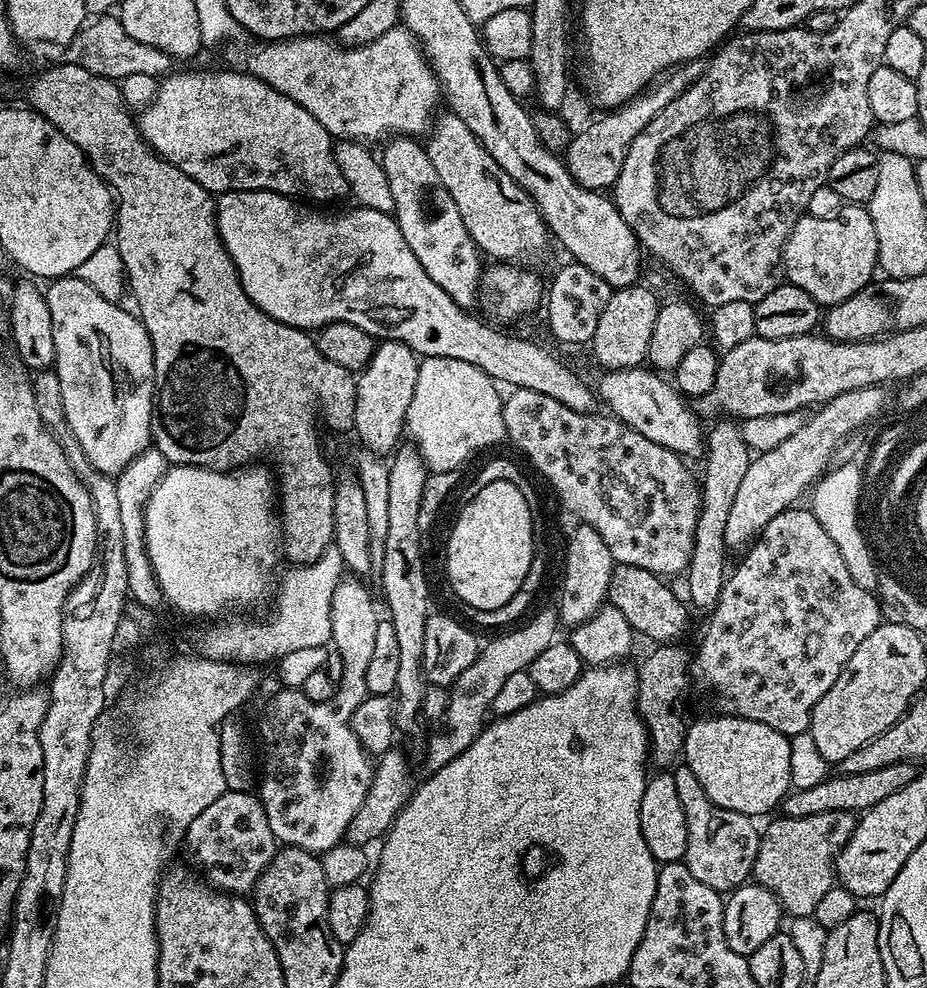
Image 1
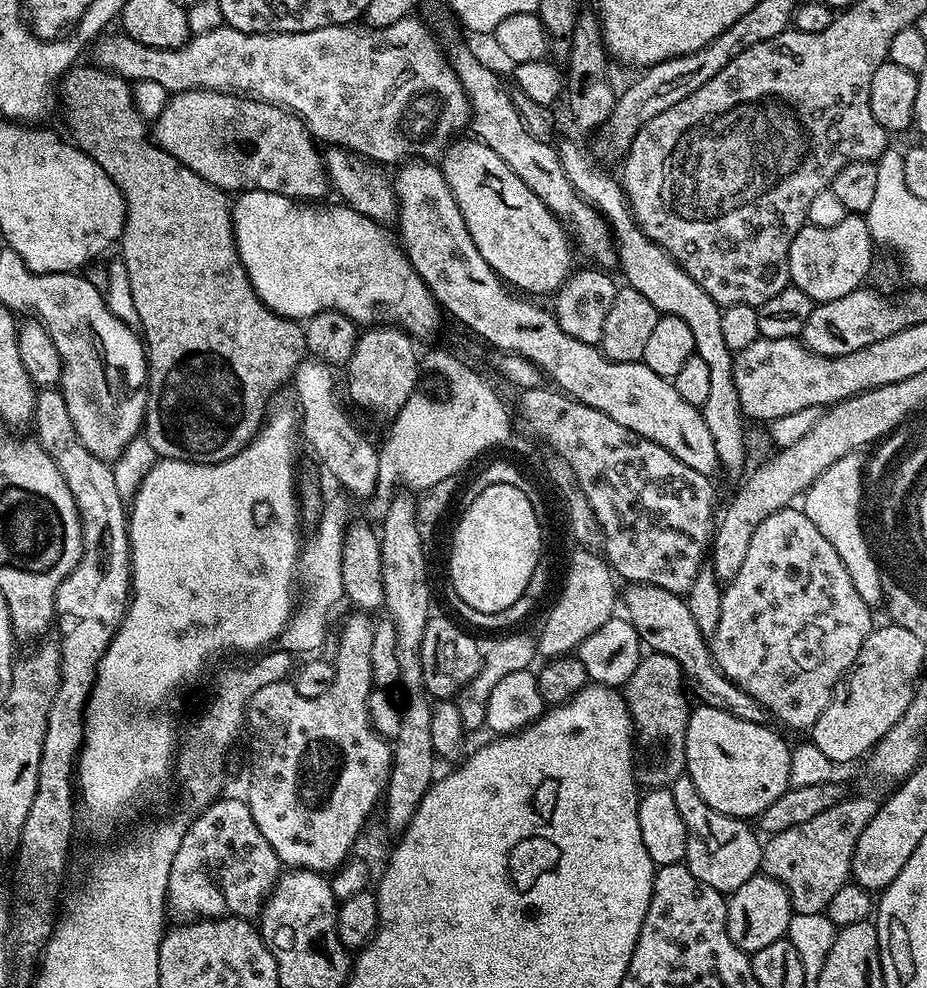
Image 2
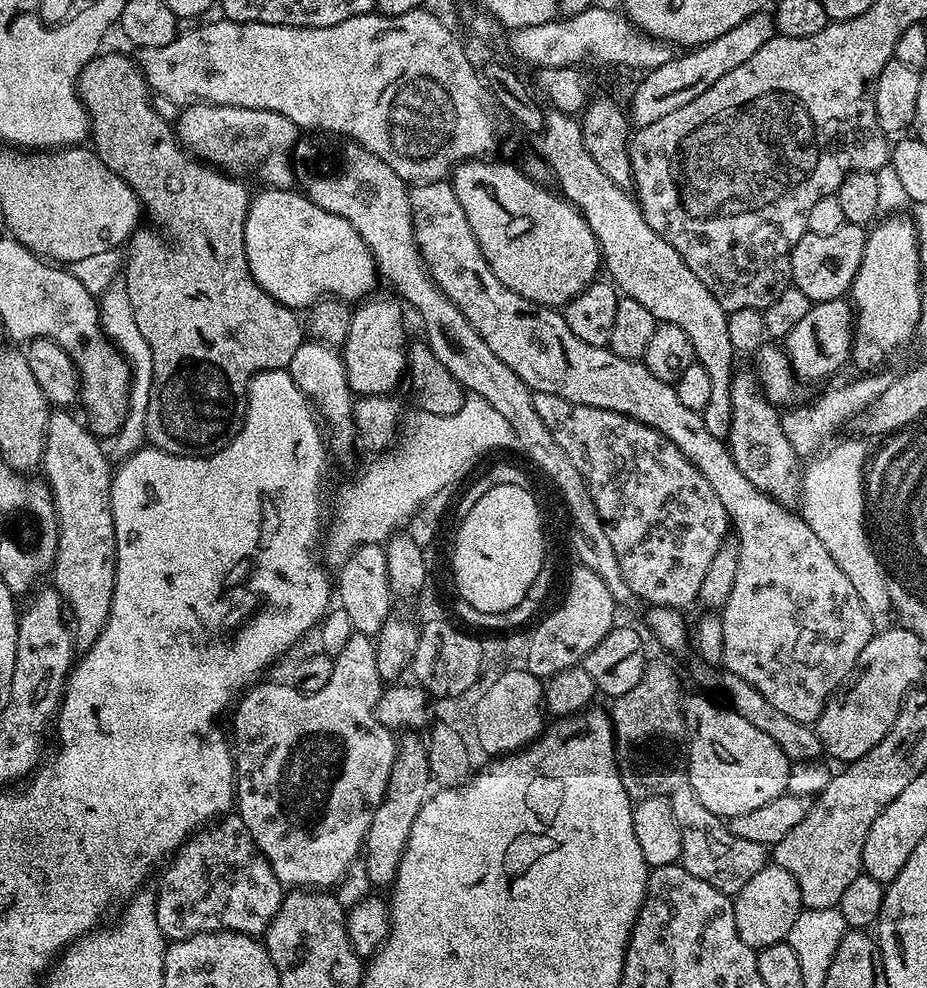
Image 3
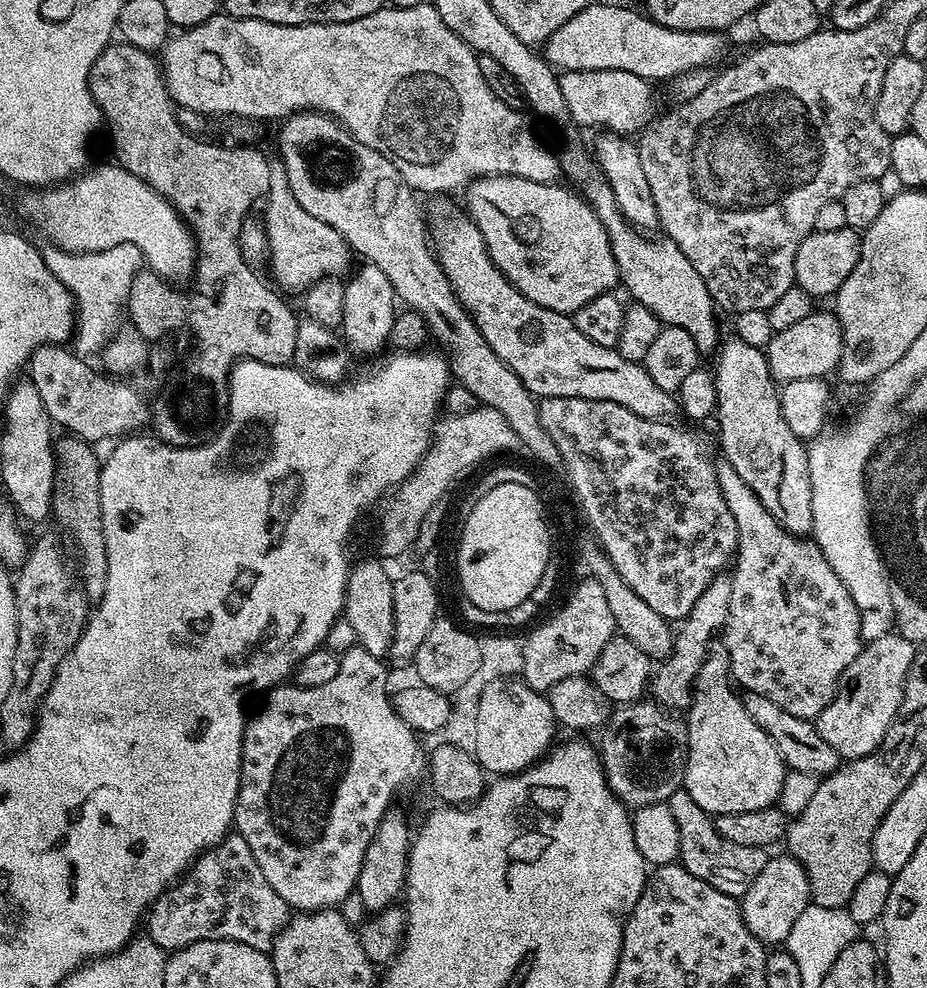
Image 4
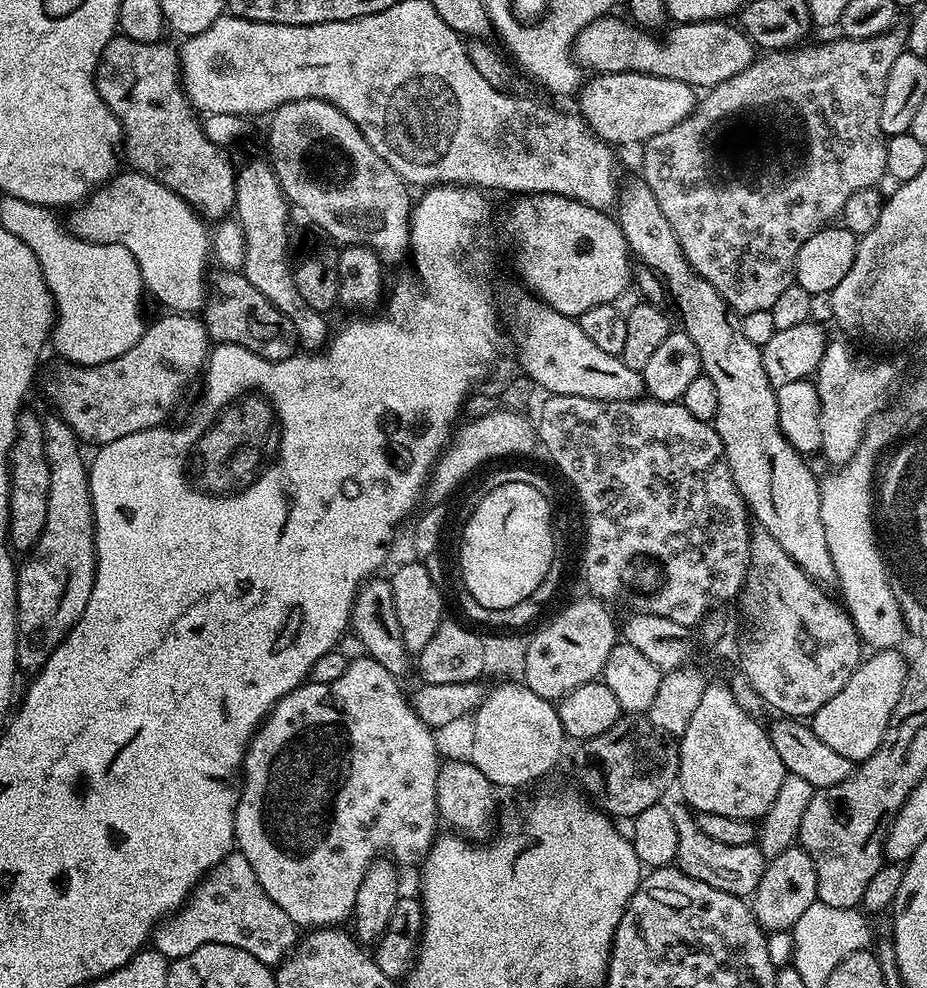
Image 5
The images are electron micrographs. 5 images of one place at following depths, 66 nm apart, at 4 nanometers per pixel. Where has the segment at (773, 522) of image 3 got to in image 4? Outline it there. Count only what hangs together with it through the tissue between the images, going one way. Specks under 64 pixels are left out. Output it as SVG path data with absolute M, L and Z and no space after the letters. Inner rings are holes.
M436 204L432 208L432 216L430 212L427 217L430 244L434 249L436 261L446 274L454 294L460 299L460 304L472 317L472 321L480 327L482 338L486 338L490 350L494 350L494 354L498 354L501 362L510 366L510 370L514 370L514 374L524 383L528 392L537 398L553 396L618 402L618 406L626 406L626 410L634 410L634 414L651 420L671 417L671 412L677 411L678 404L673 393L662 390L660 386L654 386L654 378L650 378L643 363L622 358L622 354L615 348L603 348L590 342L590 338L586 338L586 334L582 334L578 326L574 326L571 315L546 310L546 306L538 306L526 299L492 265L492 259L486 250L486 242L478 226L468 216L467 211L457 208L452 204ZM717 463L716 473L726 506L730 506L730 514L734 514L734 526L738 526L734 567L730 572L730 614L722 633L724 652L732 667L731 679L744 692L762 694L762 698L770 698L770 702L782 706L789 714L815 721L820 711L835 698L844 680L844 671L860 653L862 637L858 606L854 606L850 590L846 590L842 578L834 574L834 566L826 562L819 546L811 539L786 531L770 510L758 502L754 490L738 478L734 466Z

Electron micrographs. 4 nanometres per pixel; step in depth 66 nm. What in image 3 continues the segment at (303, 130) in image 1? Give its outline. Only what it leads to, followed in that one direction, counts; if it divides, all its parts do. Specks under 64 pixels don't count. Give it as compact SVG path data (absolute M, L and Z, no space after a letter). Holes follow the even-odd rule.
M197 102L189 104L177 120L174 120L176 139L197 160L203 160L233 178L249 178L260 168L261 185L270 188L292 188L296 176L292 173L292 151L296 148L298 129L290 118L274 110L250 110L242 106L222 106Z

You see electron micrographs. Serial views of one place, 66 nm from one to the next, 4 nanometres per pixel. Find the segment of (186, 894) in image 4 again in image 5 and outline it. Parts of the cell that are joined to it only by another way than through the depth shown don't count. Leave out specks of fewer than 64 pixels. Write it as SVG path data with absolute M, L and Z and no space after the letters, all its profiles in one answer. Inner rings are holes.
M238 850L228 853L222 862L212 867L203 880L196 885L192 895L180 905L175 914L157 924L150 937L151 947L158 954L162 954L170 962L178 958L186 958L186 954L194 954L198 946L207 944L225 944L226 946L238 946L238 950L246 950L246 954L254 954L258 962L269 966L279 965L280 961L296 947L298 929L296 923L262 890L258 882L258 874L254 874L254 866L246 862L246 858Z

